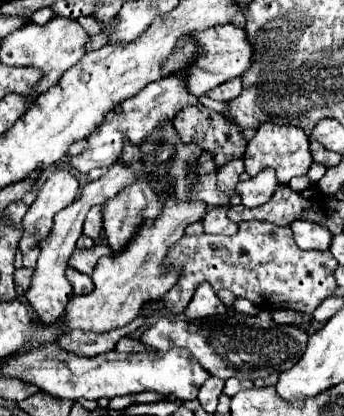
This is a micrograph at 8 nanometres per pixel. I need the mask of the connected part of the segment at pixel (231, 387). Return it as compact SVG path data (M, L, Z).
M227 379L227 381L225 381L225 389L223 389L223 393L225 393L225 395L229 395L229 397L233 397L235 393L239 393L241 389L247 389L247 387L249 387L249 381Z

